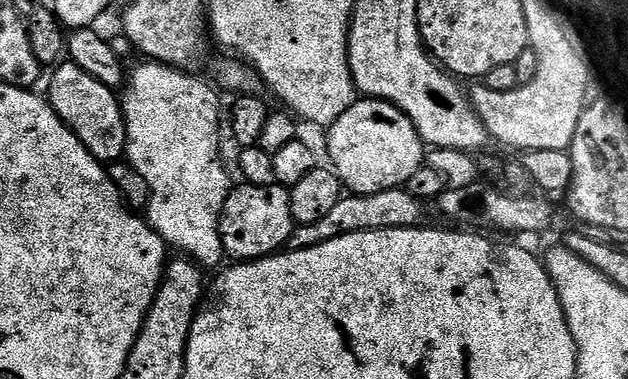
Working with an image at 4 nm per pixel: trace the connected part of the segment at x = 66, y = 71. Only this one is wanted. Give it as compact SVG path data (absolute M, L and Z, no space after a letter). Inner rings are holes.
M71 61L61 62L51 75L52 84L46 90L46 95L60 120L76 134L82 145L86 145L99 163L111 165L123 160L128 149L128 134L124 108L117 92L90 77L90 73L78 69L78 65Z

